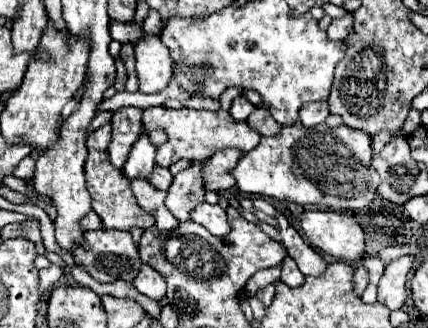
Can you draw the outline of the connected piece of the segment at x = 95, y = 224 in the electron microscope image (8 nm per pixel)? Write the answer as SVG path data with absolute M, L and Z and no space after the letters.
M90 212L90 214L86 214L86 216L82 218L80 226L82 226L84 232L88 232L88 230L102 230L102 220L98 218L96 212Z

